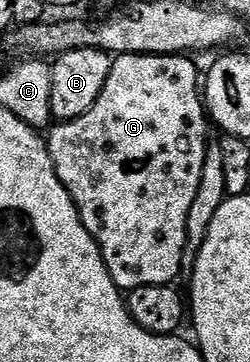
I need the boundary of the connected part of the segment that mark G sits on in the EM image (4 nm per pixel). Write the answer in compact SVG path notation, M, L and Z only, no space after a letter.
M186 54L117 57L110 65L108 82L104 82L104 90L100 94L100 98L96 98L92 110L88 110L88 114L84 114L75 120L64 120L55 123L48 132L48 147L56 174L62 185L68 190L72 202L77 206L78 213L88 230L88 234L92 234L92 238L98 243L108 274L114 285L120 290L129 290L140 286L156 286L157 284L173 285L175 283L174 279L180 276L182 272L182 255L186 245L188 210L192 210L192 202L196 202L196 190L200 186L208 147L208 139L206 140L208 112L204 107L203 93L200 91L198 68L190 60L193 59Z

